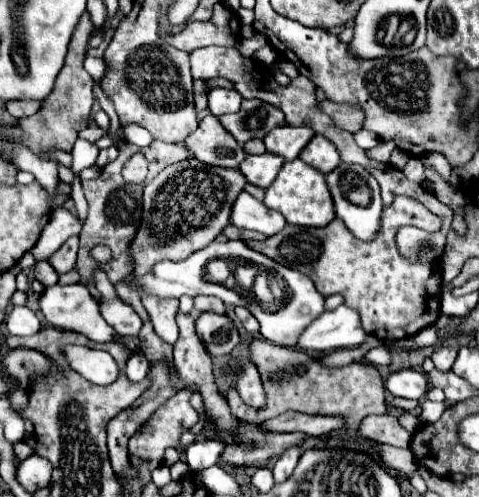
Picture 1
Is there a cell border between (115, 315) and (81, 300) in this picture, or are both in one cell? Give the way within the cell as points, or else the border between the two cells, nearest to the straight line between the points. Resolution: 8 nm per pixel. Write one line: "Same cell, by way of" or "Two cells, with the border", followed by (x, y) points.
Two cells, with the border (100, 302), (101, 314), (104, 318), (104, 321), (106, 321), (106, 325), (112, 326), (120, 335), (138, 335)

